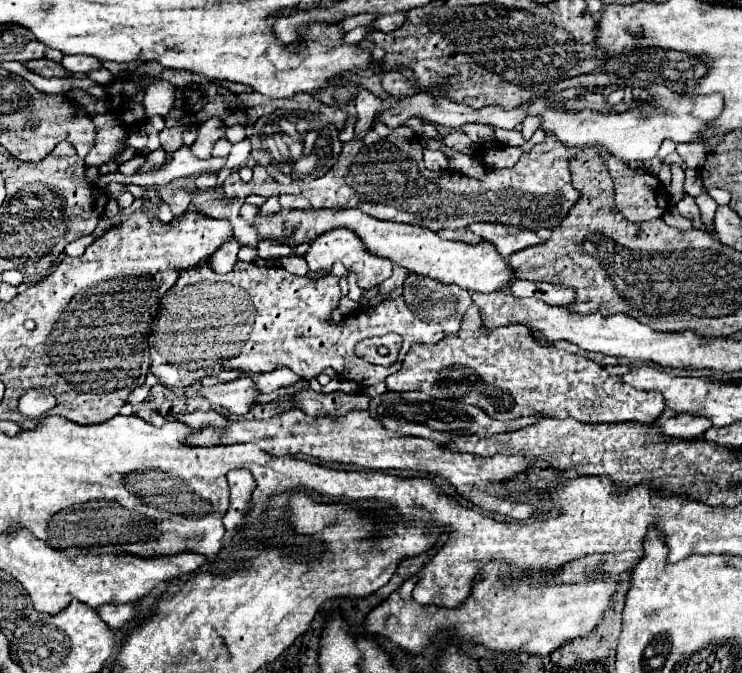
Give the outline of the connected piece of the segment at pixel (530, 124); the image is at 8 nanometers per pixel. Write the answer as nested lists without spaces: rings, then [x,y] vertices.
[[[527,116],[522,123],[522,135],[525,141],[528,141],[532,135],[540,128],[541,119],[537,116]]]

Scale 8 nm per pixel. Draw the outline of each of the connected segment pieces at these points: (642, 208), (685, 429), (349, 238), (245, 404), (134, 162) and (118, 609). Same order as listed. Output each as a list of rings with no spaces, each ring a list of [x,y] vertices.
[[[610,155],[604,159],[616,185],[616,207],[628,221],[644,223],[664,215],[668,199],[656,175],[644,169],[632,171],[624,161]]]
[[[666,409],[664,415],[656,421],[656,425],[662,427],[662,433],[672,435],[672,437],[682,437],[688,439],[690,435],[698,435],[702,437],[702,433],[706,433],[706,429],[710,429],[712,425],[708,425],[708,421],[704,421],[704,417],[692,417],[690,413],[676,413],[674,409]]]
[[[332,229],[322,233],[318,239],[312,241],[308,253],[306,253],[306,261],[310,271],[318,271],[318,269],[330,269],[334,261],[342,261],[344,267],[348,271],[354,271],[358,277],[358,285],[368,291],[372,287],[378,287],[384,279],[388,279],[392,275],[392,261],[384,259],[384,257],[376,257],[372,253],[366,251],[366,245],[356,237],[356,233],[352,233],[350,229]]]
[[[238,375],[230,383],[202,389],[202,395],[206,399],[210,399],[210,403],[214,407],[222,407],[222,409],[236,413],[236,415],[248,413],[258,403],[260,393],[262,391],[256,389],[256,385],[252,383],[252,379],[248,375]]]
[[[136,156],[133,159],[119,165],[119,172],[124,175],[132,175],[139,171],[139,169],[146,162],[145,156]]]
[[[100,605],[100,607],[96,607],[96,613],[100,615],[100,619],[106,625],[110,625],[114,629],[128,625],[136,615],[132,605]]]

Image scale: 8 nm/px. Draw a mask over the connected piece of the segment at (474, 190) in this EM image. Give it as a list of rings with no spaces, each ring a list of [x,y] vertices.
[[[398,127],[390,137],[378,139],[370,143],[366,137],[362,139],[352,139],[342,145],[342,153],[338,155],[336,165],[332,169],[312,181],[312,183],[302,183],[302,185],[280,185],[274,177],[266,173],[266,169],[254,169],[254,177],[250,183],[240,181],[236,173],[230,175],[230,179],[224,183],[224,193],[226,199],[218,199],[218,191],[212,189],[208,191],[192,191],[192,207],[204,211],[208,217],[226,217],[232,223],[233,235],[240,239],[240,245],[257,247],[259,240],[255,228],[251,228],[243,218],[238,215],[240,207],[244,205],[244,199],[252,193],[262,195],[262,197],[274,197],[274,195],[302,195],[312,203],[312,209],[350,209],[350,207],[362,207],[364,213],[380,219],[380,221],[396,221],[396,223],[410,223],[410,225],[420,225],[428,227],[430,231],[440,231],[440,229],[458,229],[458,227],[468,227],[472,223],[502,223],[502,225],[512,225],[512,227],[522,227],[522,229],[556,229],[562,219],[566,217],[568,209],[578,201],[580,193],[572,187],[570,183],[570,171],[568,171],[568,161],[574,153],[578,152],[578,147],[564,147],[552,133],[546,133],[544,141],[534,145],[528,153],[522,153],[520,161],[512,169],[492,169],[486,171],[480,179],[466,177],[456,171],[428,171],[422,163],[422,143],[420,139],[412,133],[408,127]]]

